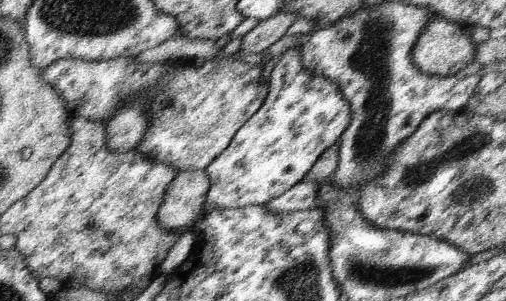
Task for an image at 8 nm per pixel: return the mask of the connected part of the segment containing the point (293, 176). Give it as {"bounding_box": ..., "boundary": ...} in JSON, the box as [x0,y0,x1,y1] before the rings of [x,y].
{"bounding_box":[205,41,351,209],"boundary":[[[301,41],[278,56],[269,75],[267,96],[261,108],[235,132],[225,150],[216,156],[205,168],[209,178],[209,190],[205,195],[208,208],[231,209],[243,206],[262,206],[283,194],[307,174],[315,160],[335,143],[345,132],[351,120],[350,106],[346,94],[323,74],[307,74],[301,66]]]}

